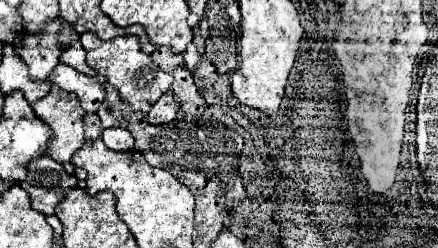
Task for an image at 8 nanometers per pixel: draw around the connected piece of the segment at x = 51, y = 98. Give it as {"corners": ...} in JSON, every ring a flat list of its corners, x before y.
{"corners":[[51,85,51,91,31,107,35,115,41,117,55,133,55,141,51,141,49,149,51,159,59,163,71,161,85,141,85,111,79,107,77,97,59,89,57,85]]}

